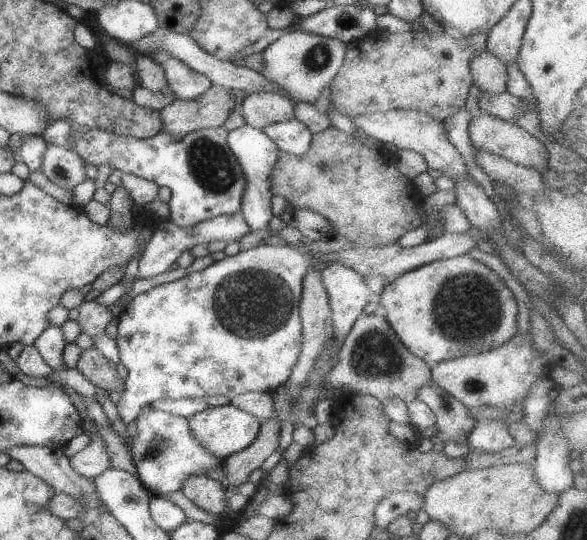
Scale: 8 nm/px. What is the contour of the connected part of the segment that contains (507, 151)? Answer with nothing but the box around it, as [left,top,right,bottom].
[467,112,549,174]

